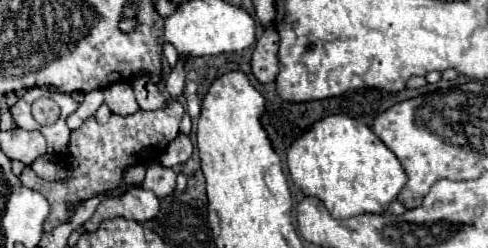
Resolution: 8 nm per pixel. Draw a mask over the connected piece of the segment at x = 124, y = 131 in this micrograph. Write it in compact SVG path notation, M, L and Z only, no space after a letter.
M169 101L167 109L137 111L131 117L111 115L107 123L99 123L95 117L91 117L83 123L83 127L71 131L71 139L79 139L79 159L65 159L65 165L73 169L71 179L67 183L49 183L53 187L53 197L47 197L51 203L51 213L43 229L51 231L63 223L69 223L77 207L83 205L87 199L117 189L123 181L123 171L129 165L147 165L159 159L167 143L179 135L179 123L183 115L183 105L179 101Z

